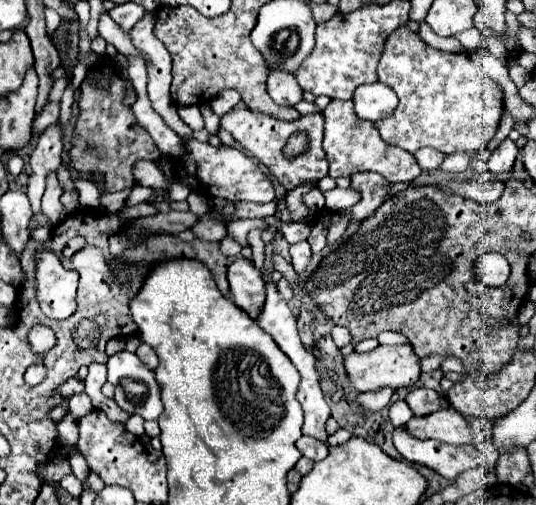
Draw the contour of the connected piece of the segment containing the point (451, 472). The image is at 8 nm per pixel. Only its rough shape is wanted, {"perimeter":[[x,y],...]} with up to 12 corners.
{"perimeter":[[393,431],[405,461],[445,479],[485,463],[475,443],[447,445]]}

